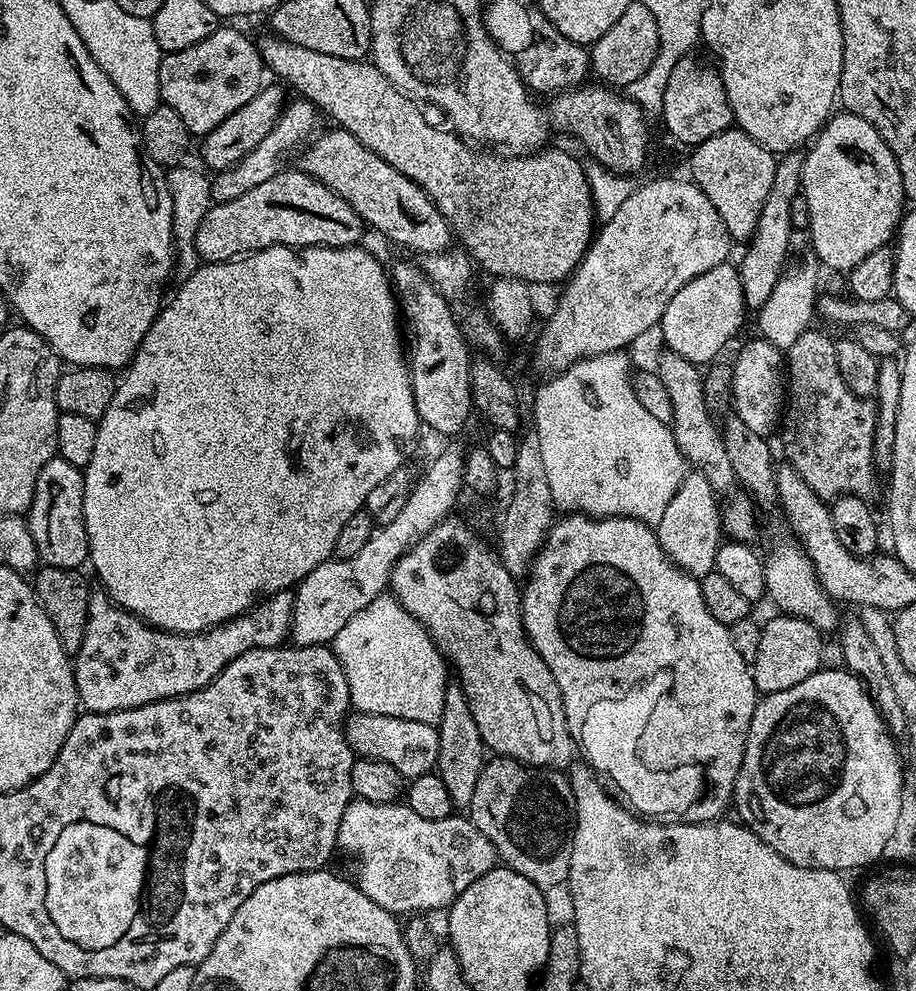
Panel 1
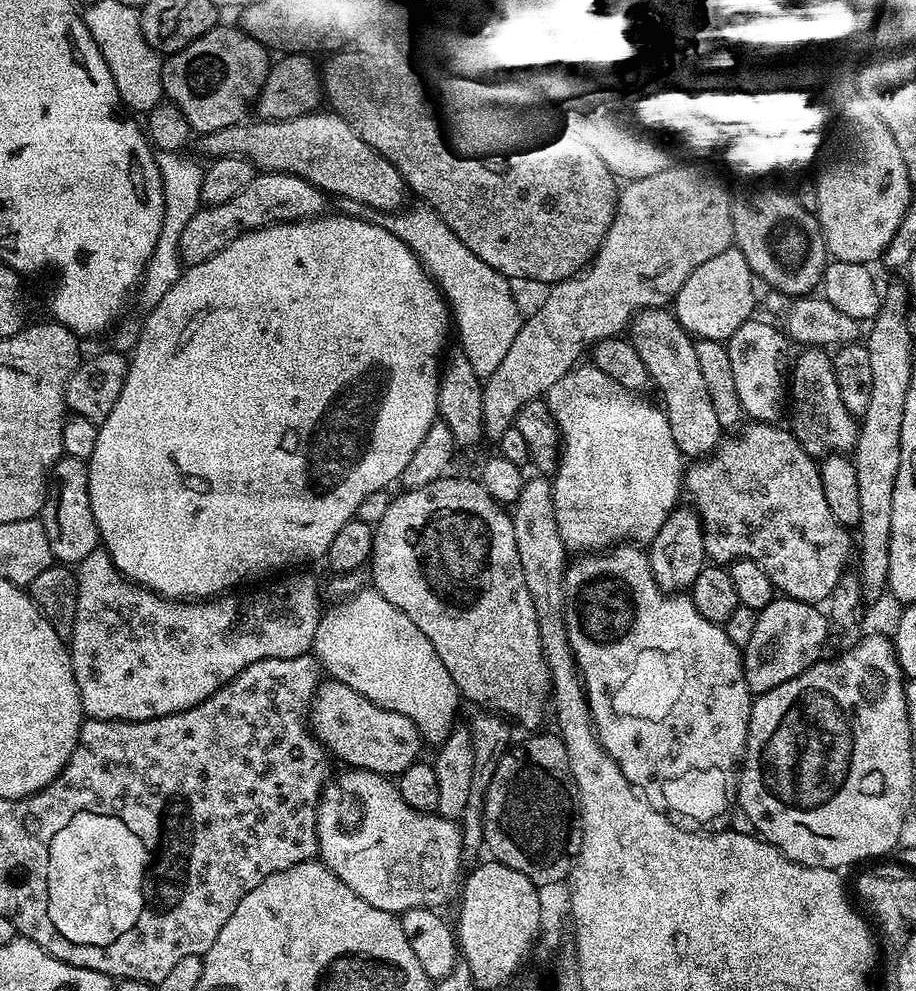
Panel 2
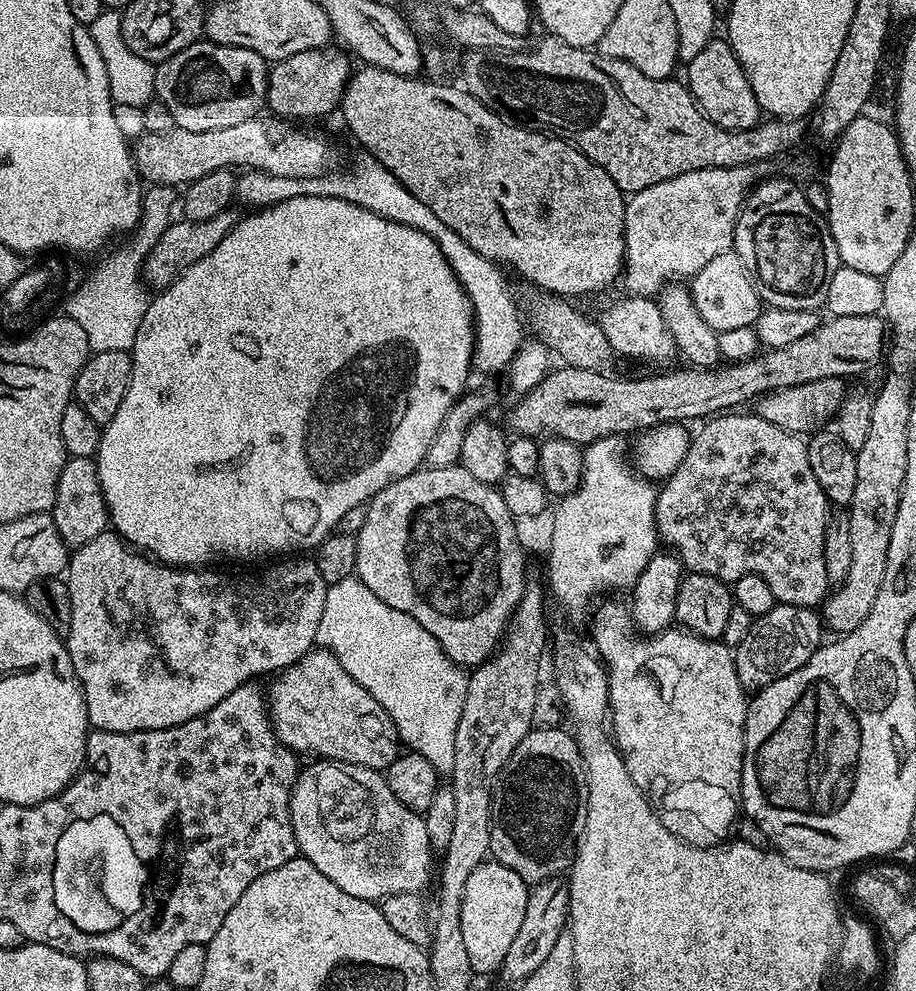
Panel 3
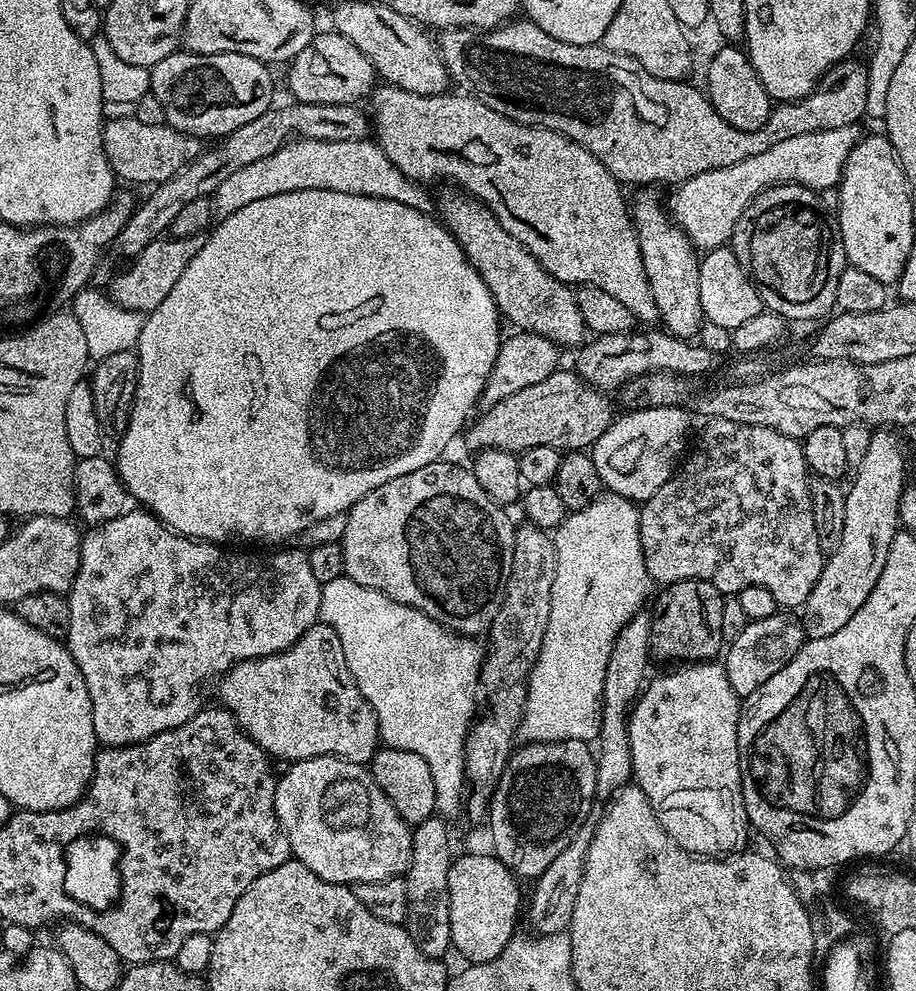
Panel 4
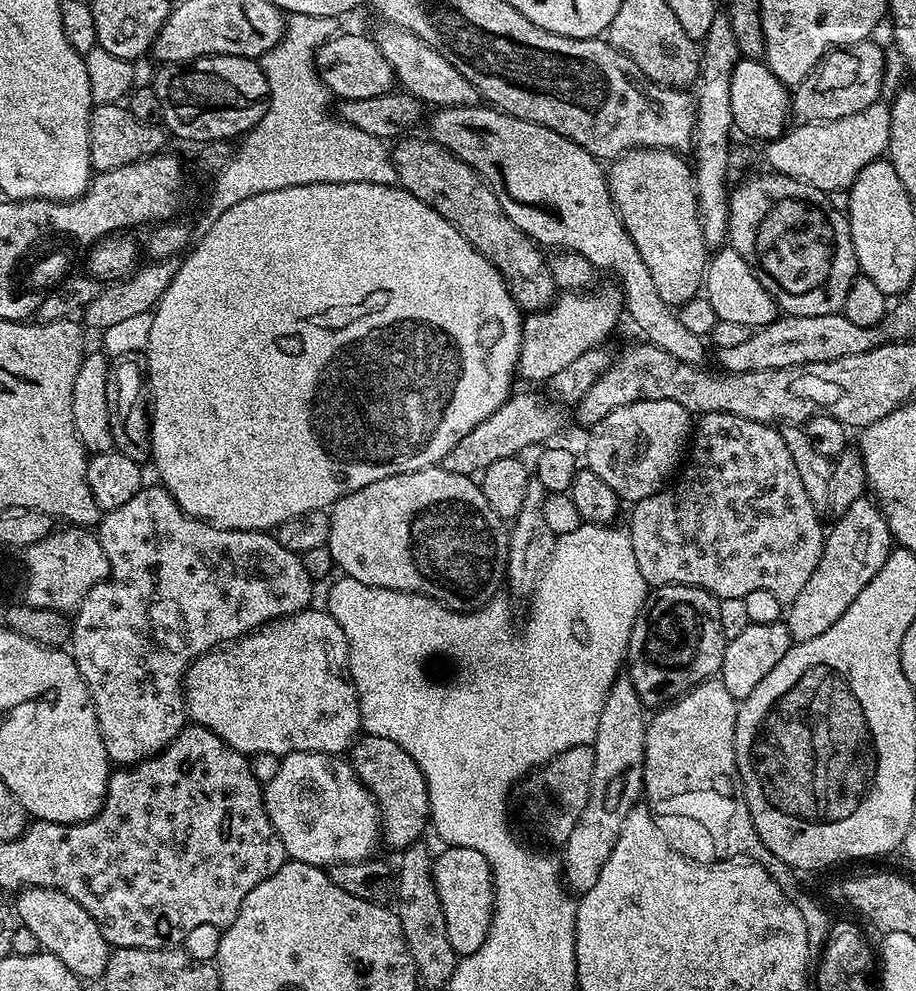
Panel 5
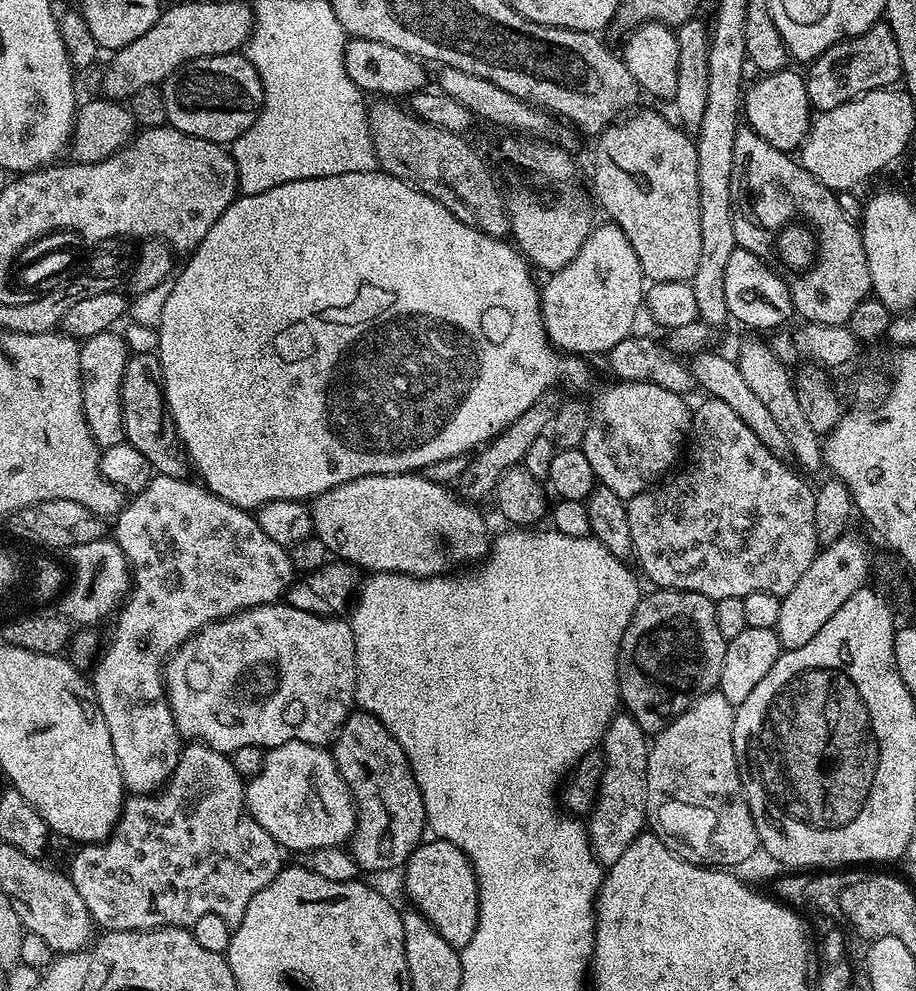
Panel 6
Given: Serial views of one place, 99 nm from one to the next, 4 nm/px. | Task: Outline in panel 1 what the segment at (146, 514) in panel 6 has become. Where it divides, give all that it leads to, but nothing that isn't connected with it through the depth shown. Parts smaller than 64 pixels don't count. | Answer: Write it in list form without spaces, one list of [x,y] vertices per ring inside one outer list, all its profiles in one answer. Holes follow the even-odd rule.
[[[291,591],[273,592],[265,595],[253,608],[227,620],[225,624],[208,628],[205,632],[185,634],[154,628],[132,612],[113,604],[107,595],[93,594],[88,607],[86,634],[82,638],[82,646],[74,654],[79,703],[89,712],[117,712],[134,710],[138,706],[169,700],[175,696],[188,696],[218,678],[220,671],[230,662],[234,662],[238,654],[246,654],[246,650],[255,648],[281,647],[289,639],[292,630],[292,598]]]

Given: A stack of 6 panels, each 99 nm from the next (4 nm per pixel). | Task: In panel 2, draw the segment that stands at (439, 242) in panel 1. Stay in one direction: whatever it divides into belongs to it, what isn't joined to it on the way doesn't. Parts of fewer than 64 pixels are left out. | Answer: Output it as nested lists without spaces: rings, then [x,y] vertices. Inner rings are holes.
[[[317,110],[308,113],[307,116],[289,120],[263,120],[255,122],[256,124],[248,123],[231,124],[229,128],[203,133],[199,137],[201,150],[208,155],[208,158],[237,156],[247,160],[253,169],[260,172],[285,172],[290,176],[297,176],[310,182],[329,197],[341,196],[344,200],[365,204],[366,207],[373,208],[373,213],[376,214],[394,212],[405,207],[406,185],[396,167],[389,160],[383,160],[373,148],[366,146],[366,142],[362,142],[362,138],[358,138],[358,134],[354,134],[354,130],[350,130],[348,123],[335,112]]]

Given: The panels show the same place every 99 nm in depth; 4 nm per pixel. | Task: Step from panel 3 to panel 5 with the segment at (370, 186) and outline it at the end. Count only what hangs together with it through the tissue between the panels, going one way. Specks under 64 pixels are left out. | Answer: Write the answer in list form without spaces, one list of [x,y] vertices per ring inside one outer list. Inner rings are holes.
[[[310,14],[289,15],[284,25],[284,37],[270,49],[265,56],[259,57],[260,69],[268,83],[268,109],[266,114],[239,141],[232,153],[232,161],[215,173],[212,193],[208,196],[208,209],[200,216],[201,233],[210,230],[210,226],[230,206],[238,206],[245,198],[254,198],[254,194],[262,194],[270,190],[282,190],[290,186],[306,186],[307,184],[341,184],[342,182],[374,182],[375,184],[396,184],[396,167],[392,154],[381,137],[366,134],[366,130],[358,130],[358,126],[350,126],[350,122],[341,120],[339,115],[328,113],[330,93],[320,81],[316,72],[316,52],[331,36],[337,35],[337,21],[331,16],[311,16]]]

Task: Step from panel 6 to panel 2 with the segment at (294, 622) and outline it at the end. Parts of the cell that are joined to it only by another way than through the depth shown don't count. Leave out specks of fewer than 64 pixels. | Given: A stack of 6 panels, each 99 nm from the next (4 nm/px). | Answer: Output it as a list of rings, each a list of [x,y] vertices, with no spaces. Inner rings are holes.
[[[325,679],[316,689],[316,695],[310,702],[311,712],[310,726],[313,735],[337,761],[340,759],[349,769],[361,768],[367,772],[376,772],[380,776],[396,778],[400,773],[405,772],[411,764],[415,764],[421,759],[422,737],[414,726],[414,722],[410,722],[410,718],[406,718],[402,714],[394,714],[394,710],[386,710],[382,706],[370,702],[370,698],[358,694],[358,690],[350,690],[350,686],[346,686],[338,679]]]

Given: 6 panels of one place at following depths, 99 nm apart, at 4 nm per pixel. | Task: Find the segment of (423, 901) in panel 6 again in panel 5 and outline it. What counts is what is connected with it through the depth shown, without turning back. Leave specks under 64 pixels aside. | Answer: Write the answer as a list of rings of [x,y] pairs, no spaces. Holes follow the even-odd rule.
[[[469,848],[443,849],[441,856],[437,855],[432,862],[434,884],[438,894],[438,902],[442,902],[442,914],[446,914],[446,934],[450,934],[450,946],[454,946],[457,957],[474,954],[486,942],[486,934],[492,925],[492,903],[496,897],[492,892],[492,867],[478,854],[478,850]]]

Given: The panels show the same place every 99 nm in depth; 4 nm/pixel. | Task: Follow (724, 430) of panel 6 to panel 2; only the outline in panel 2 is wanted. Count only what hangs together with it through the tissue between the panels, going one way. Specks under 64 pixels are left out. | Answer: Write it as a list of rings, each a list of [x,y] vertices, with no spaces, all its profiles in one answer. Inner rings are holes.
[[[748,422],[735,434],[721,439],[720,445],[710,456],[697,459],[687,465],[682,481],[683,491],[689,496],[691,507],[700,518],[700,525],[704,528],[704,550],[709,561],[720,566],[730,566],[736,560],[749,560],[758,562],[766,574],[770,574],[770,582],[776,587],[777,593],[783,594],[790,600],[801,600],[807,604],[819,605],[822,598],[830,594],[838,586],[838,582],[844,576],[849,567],[848,559],[854,556],[854,540],[850,537],[849,529],[839,524],[830,514],[830,505],[826,502],[826,494],[822,494],[822,478],[820,477],[820,465],[802,446],[798,443],[787,427],[780,428],[776,424],[762,424],[759,422]]]

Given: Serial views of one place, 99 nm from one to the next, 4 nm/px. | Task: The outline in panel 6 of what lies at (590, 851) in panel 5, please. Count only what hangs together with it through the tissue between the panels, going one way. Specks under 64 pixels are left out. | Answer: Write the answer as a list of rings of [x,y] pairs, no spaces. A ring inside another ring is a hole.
[[[627,714],[612,717],[602,741],[604,769],[596,804],[586,817],[588,844],[592,855],[602,866],[610,866],[626,854],[626,846],[634,842],[645,831],[648,811],[646,810],[646,770],[650,736]]]

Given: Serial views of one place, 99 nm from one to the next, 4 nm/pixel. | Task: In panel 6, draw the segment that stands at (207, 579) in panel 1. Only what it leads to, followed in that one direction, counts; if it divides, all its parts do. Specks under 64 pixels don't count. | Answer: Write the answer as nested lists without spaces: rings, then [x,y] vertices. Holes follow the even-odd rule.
[[[383,170],[306,178],[303,181],[286,182],[282,186],[274,186],[274,190],[266,190],[262,194],[237,195],[234,203],[224,211],[222,218],[218,218],[218,222],[214,222],[214,226],[210,226],[206,238],[202,238],[202,242],[190,253],[187,260],[188,265],[177,271],[177,282],[174,285],[174,290],[170,293],[170,298],[166,301],[158,327],[158,355],[162,370],[160,383],[164,390],[164,402],[168,406],[169,414],[172,415],[172,421],[176,432],[180,435],[180,441],[184,443],[184,450],[188,453],[191,467],[201,476],[197,477],[209,492],[238,508],[257,510],[266,503],[274,503],[279,500],[311,502],[326,490],[330,490],[334,486],[342,486],[342,482],[350,482],[354,478],[366,478],[374,474],[416,472],[430,466],[430,462],[442,462],[442,458],[454,458],[471,453],[471,448],[477,447],[476,449],[479,449],[481,446],[487,445],[488,441],[496,437],[499,432],[506,430],[518,418],[522,418],[522,414],[526,414],[526,410],[530,410],[530,406],[534,406],[534,402],[538,402],[538,398],[542,398],[542,394],[551,392],[560,386],[556,384],[584,384],[588,380],[588,368],[584,365],[587,363],[581,357],[565,354],[553,348],[552,343],[548,341],[548,335],[544,329],[544,319],[540,313],[541,289],[538,287],[538,280],[536,284],[535,278],[532,277],[533,269],[530,267],[529,261],[507,239],[487,236],[470,226],[466,226],[466,222],[454,218],[454,214],[450,214],[450,210],[446,210],[446,206],[442,206],[442,202],[422,194],[422,190],[394,178]]]

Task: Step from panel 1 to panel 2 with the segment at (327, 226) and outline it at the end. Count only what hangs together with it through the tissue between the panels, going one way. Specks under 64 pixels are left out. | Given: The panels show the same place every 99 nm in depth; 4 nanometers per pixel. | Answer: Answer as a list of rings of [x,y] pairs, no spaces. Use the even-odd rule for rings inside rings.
[[[260,172],[253,175],[250,186],[230,198],[230,202],[222,202],[222,206],[213,208],[201,207],[186,223],[180,240],[181,261],[188,266],[206,262],[244,232],[253,232],[271,224],[291,224],[297,220],[319,217],[325,211],[324,200],[325,193],[302,178],[285,172]]]

